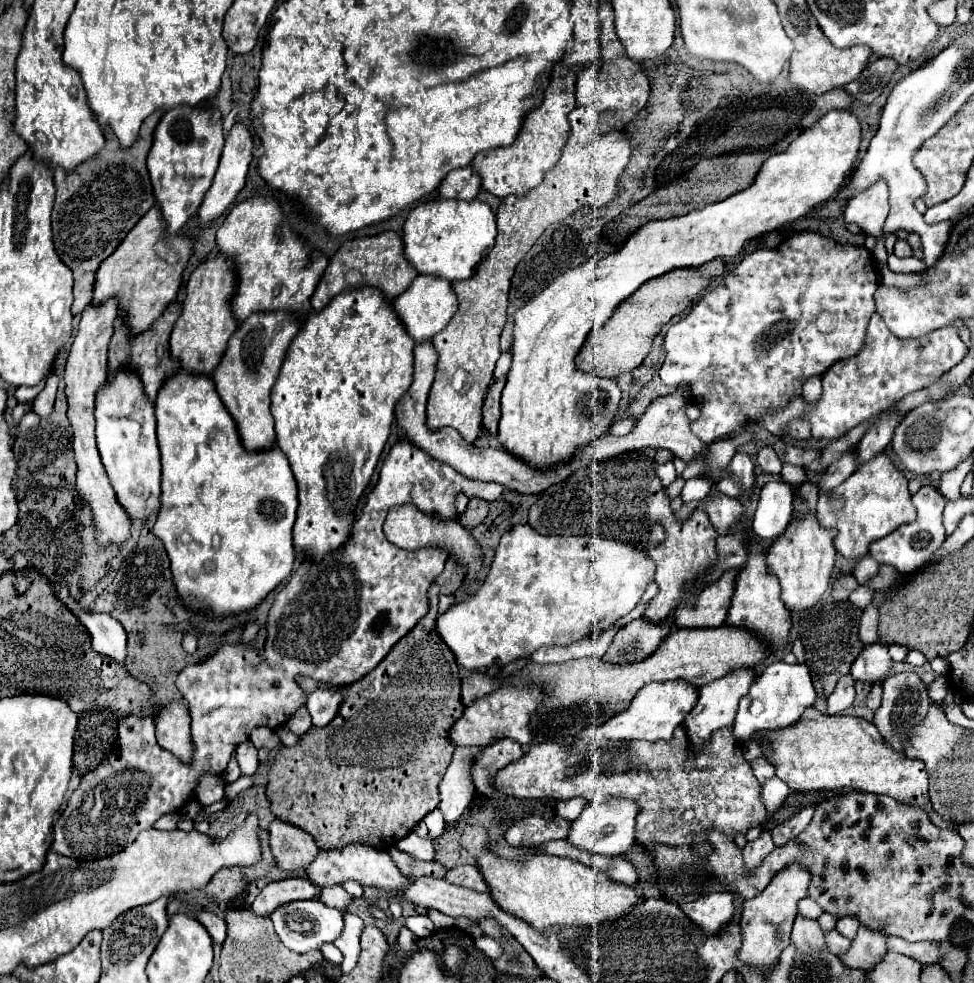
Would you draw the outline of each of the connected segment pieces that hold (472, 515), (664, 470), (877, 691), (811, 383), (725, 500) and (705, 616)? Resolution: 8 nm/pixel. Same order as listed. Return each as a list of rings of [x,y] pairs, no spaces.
[[[471,498],[469,500],[469,506],[467,506],[467,512],[461,514],[461,516],[457,516],[457,522],[471,532],[477,524],[483,522],[483,518],[487,516],[487,510],[489,510],[489,504],[485,500]]]
[[[669,460],[664,464],[655,465],[656,476],[661,480],[662,484],[665,487],[668,487],[671,483],[673,483],[677,479],[677,473],[675,471],[675,466],[673,461]]]
[[[873,684],[873,686],[871,686],[871,690],[869,690],[867,698],[865,698],[865,704],[867,704],[867,708],[871,708],[871,710],[877,710],[877,708],[881,706],[881,692],[883,692],[881,684]]]
[[[815,376],[815,378],[809,378],[805,384],[803,384],[803,392],[801,392],[801,398],[807,400],[807,404],[813,404],[813,402],[819,402],[821,398],[821,376]]]
[[[717,486],[711,488],[707,500],[709,500],[709,504],[707,504],[705,512],[709,516],[711,526],[715,528],[715,532],[719,536],[729,534],[731,528],[743,520],[743,512],[745,512],[743,504],[739,500],[735,500],[735,498],[719,494]]]
[[[727,570],[717,582],[711,582],[699,594],[695,606],[683,604],[677,608],[675,624],[679,628],[711,628],[723,626],[727,610],[731,606],[731,594],[735,592],[735,574],[739,570]]]

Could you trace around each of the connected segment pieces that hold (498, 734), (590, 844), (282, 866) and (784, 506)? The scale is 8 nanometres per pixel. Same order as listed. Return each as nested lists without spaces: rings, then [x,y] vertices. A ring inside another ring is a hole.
[[[497,688],[495,692],[479,698],[477,702],[473,702],[471,706],[465,708],[463,718],[459,718],[459,722],[455,722],[455,726],[451,726],[449,730],[449,740],[455,746],[491,746],[497,738],[511,738],[515,742],[519,742],[521,746],[531,744],[531,730],[529,730],[529,716],[537,710],[539,706],[539,698],[543,698],[541,690],[531,690],[529,688]]]
[[[607,798],[607,802],[589,802],[581,816],[573,822],[567,840],[579,848],[601,856],[617,856],[635,844],[635,818],[639,806],[627,798]]]
[[[273,820],[269,834],[271,834],[271,840],[269,840],[271,852],[279,870],[289,870],[289,872],[301,870],[309,866],[319,854],[319,848],[315,846],[315,840],[311,838],[311,834],[287,822]]]
[[[771,480],[767,486],[761,488],[759,506],[753,518],[753,532],[761,538],[775,538],[779,536],[793,512],[793,490],[791,484],[783,480]]]

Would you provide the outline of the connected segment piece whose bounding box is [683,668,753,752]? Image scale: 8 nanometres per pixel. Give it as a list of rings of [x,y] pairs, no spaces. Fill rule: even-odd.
[[[741,668],[741,670],[735,670],[719,680],[713,680],[711,684],[705,684],[699,692],[699,700],[695,704],[695,708],[691,710],[691,714],[687,714],[687,718],[683,720],[683,728],[687,730],[687,738],[691,742],[691,750],[699,752],[703,750],[705,742],[711,738],[711,734],[715,730],[721,730],[725,726],[731,726],[735,722],[735,714],[737,714],[737,706],[739,706],[739,700],[747,694],[749,686],[753,682],[753,674],[751,670],[747,668]]]

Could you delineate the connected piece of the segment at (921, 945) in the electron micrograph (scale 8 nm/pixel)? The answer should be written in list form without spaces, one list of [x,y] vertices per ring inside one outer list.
[[[889,936],[887,946],[889,946],[891,950],[901,952],[901,954],[919,958],[919,960],[925,962],[925,964],[937,964],[937,962],[941,962],[941,958],[943,958],[943,948],[941,948],[941,944],[933,944],[933,942],[907,942],[907,940]]]

